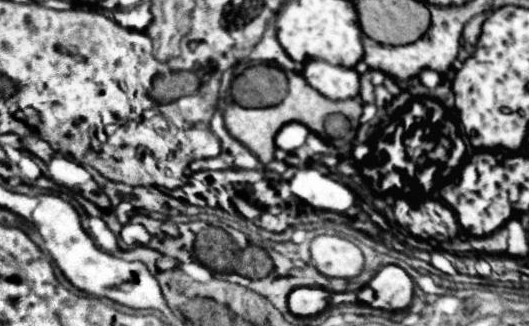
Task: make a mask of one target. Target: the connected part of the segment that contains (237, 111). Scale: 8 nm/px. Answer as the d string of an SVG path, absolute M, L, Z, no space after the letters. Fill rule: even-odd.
M289 71L289 93L287 97L275 105L275 107L259 107L259 109L245 109L237 103L231 103L227 105L227 109L223 111L223 117L225 117L225 127L227 131L237 139L241 141L263 165L267 165L269 161L273 161L273 153L275 153L275 135L277 131L285 125L285 123L291 123L291 121L299 121L303 125L307 125L313 133L317 135L327 135L332 140L332 144L338 149L343 150L348 147L355 138L355 132L359 127L359 117L361 117L361 111L363 111L363 103L361 99L343 99L343 101L331 101L327 97L323 97L317 89L311 89L311 85L307 85L307 81L303 81L303 77L295 71ZM333 115L345 115L351 125L329 125L327 119Z

